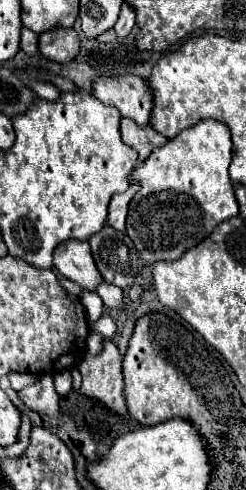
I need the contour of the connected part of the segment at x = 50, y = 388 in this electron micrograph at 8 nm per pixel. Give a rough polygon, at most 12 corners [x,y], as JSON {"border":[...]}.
{"border":[[51,376],[17,394],[29,410],[59,416],[59,396]]}

